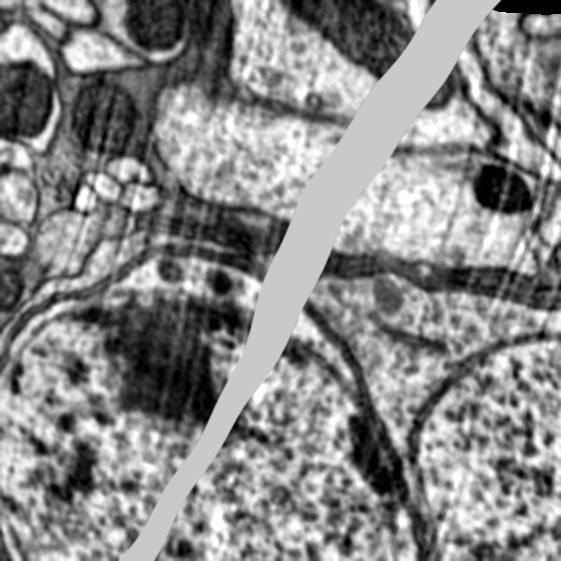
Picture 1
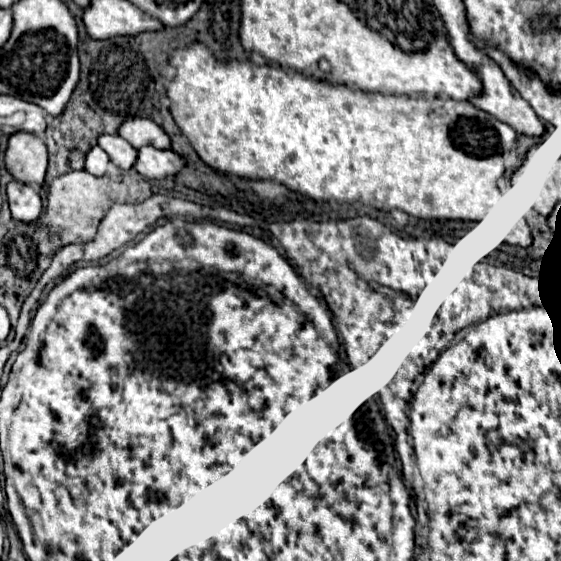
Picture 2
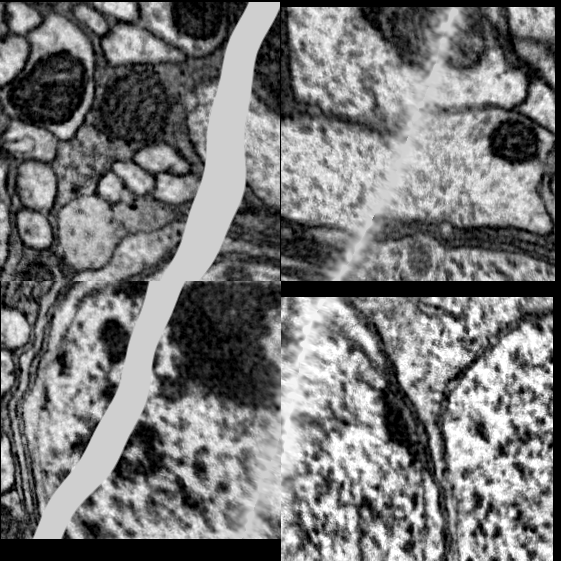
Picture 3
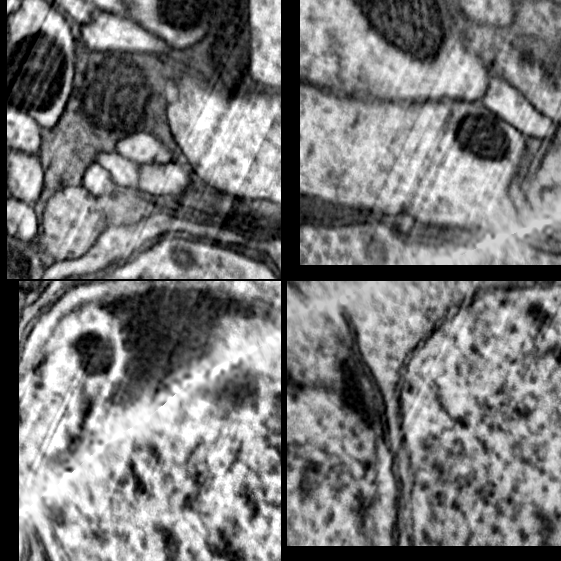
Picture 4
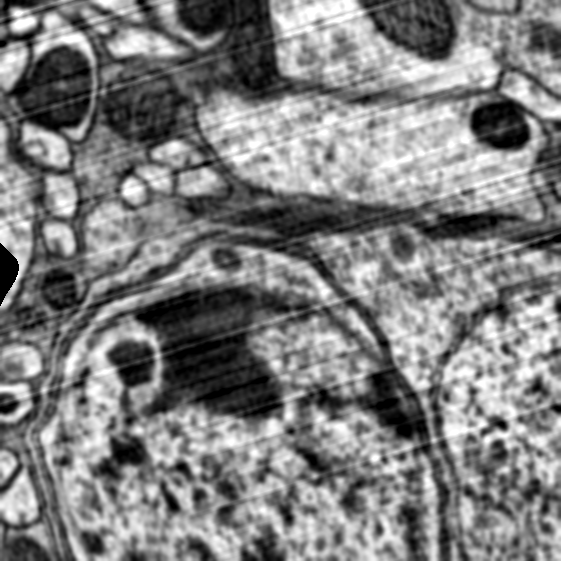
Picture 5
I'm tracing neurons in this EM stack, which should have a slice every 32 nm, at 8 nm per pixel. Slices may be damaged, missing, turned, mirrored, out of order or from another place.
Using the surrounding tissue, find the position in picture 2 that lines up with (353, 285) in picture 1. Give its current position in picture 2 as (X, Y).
(329, 230)

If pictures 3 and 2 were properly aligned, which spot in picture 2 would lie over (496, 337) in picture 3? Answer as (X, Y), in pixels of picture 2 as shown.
(461, 332)

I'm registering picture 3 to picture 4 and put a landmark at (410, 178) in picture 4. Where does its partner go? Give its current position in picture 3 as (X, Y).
(449, 186)

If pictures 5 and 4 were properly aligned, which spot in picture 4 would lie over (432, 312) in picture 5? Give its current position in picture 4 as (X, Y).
(403, 303)

